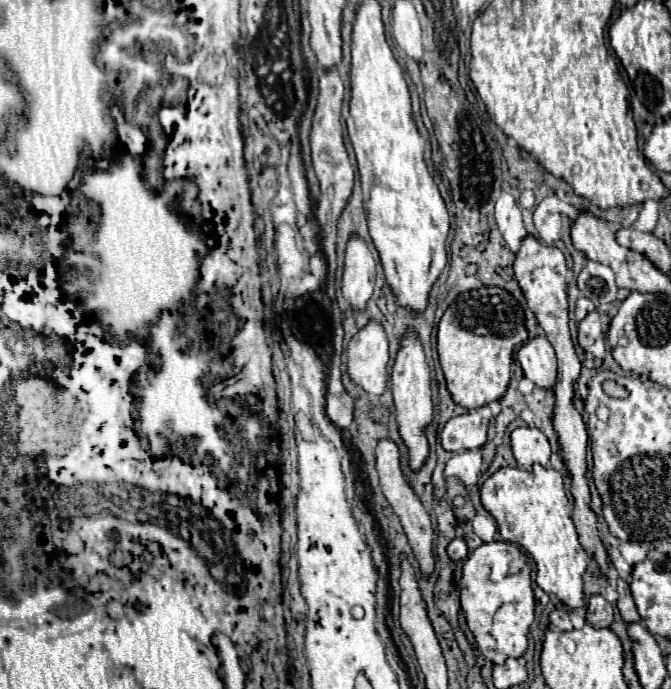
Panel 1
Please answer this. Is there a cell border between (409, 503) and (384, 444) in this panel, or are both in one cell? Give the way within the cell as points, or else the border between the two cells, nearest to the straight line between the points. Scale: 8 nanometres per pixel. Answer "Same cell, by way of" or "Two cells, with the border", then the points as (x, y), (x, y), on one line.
Same cell, by way of (402, 489)

